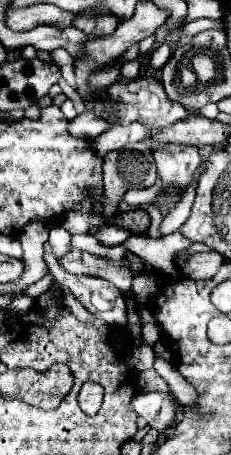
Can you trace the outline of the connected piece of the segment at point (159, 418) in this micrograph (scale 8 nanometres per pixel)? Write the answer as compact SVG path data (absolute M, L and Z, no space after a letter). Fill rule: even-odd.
M148 392L148 394L136 394L132 400L132 408L154 430L158 430L158 434L164 434L176 416L178 404L176 404L176 398L172 394Z

